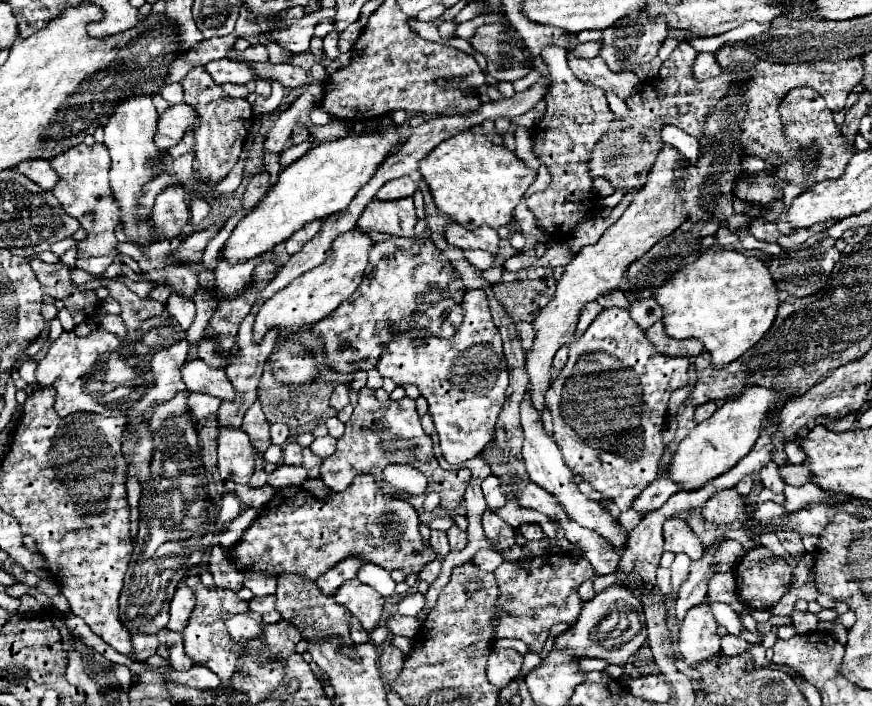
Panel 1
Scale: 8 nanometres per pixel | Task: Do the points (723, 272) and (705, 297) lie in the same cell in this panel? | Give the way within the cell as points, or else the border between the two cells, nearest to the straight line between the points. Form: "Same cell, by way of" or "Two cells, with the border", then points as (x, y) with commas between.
Same cell, by way of (716, 286)

